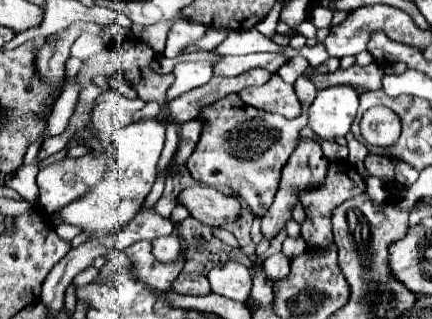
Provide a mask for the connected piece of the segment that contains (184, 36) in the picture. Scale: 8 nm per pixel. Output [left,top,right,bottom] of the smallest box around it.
[163,18,205,58]

